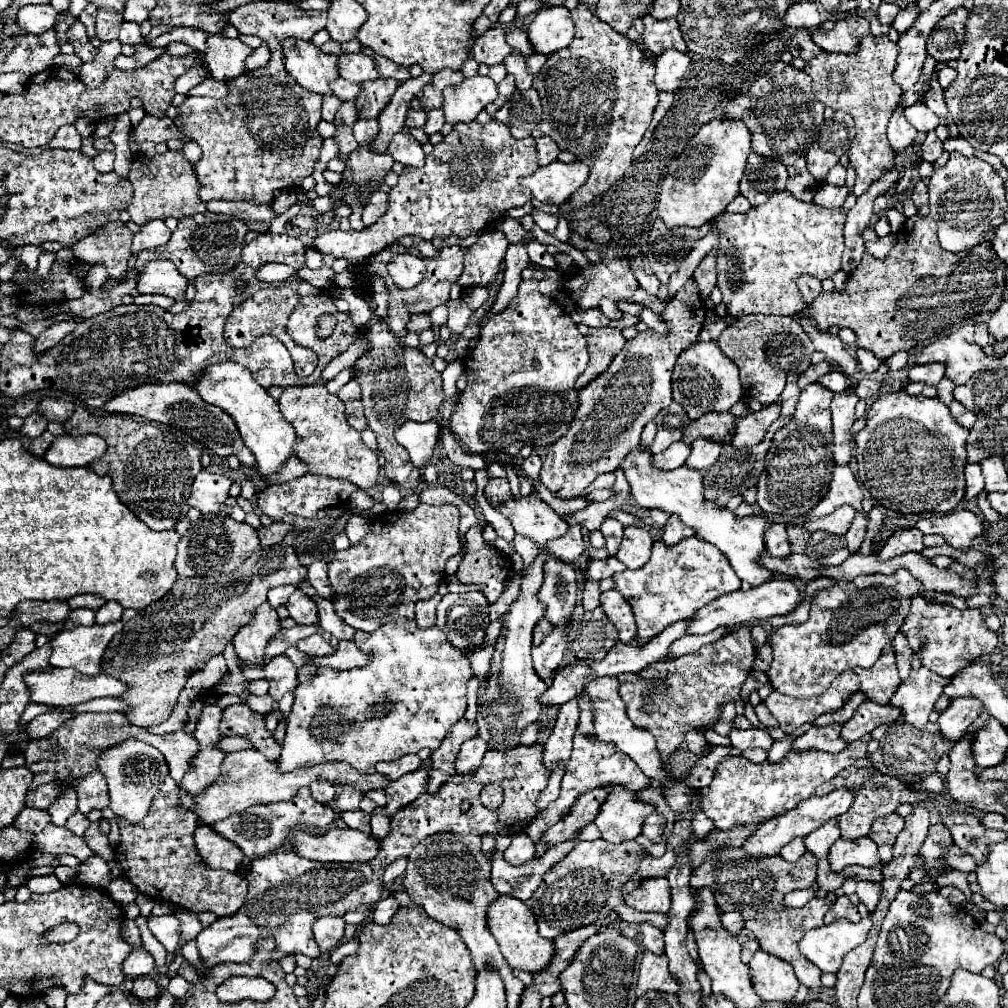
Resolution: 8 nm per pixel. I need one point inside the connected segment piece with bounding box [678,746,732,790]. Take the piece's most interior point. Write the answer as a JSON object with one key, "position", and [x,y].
{"position":[700,775]}

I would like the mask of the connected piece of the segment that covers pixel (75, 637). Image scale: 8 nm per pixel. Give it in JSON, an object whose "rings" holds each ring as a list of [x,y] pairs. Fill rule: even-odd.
{"rings":[[[122,622],[62,630],[52,638],[54,652],[50,656],[50,664],[56,668],[74,668],[82,674],[98,676],[102,674],[102,654],[118,630],[122,630]]]}

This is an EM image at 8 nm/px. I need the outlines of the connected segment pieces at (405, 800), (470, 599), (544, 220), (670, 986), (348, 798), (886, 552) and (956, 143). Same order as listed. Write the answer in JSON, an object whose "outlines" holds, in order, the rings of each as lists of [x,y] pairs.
{"outlines":[[[[430,758],[422,762],[414,774],[404,774],[402,778],[390,782],[386,786],[386,816],[394,816],[402,806],[414,802],[422,792],[426,792],[426,778],[430,772]]],[[[468,592],[468,594],[446,594],[442,596],[438,610],[436,610],[436,626],[448,636],[448,640],[460,650],[476,650],[484,644],[484,634],[490,624],[488,614],[488,600],[482,592]]],[[[534,208],[534,210],[530,212],[530,216],[532,216],[534,224],[538,224],[544,232],[554,232],[554,228],[556,228],[556,224],[558,224],[558,218],[556,218],[554,214],[546,214],[546,212],[538,210],[538,208]]],[[[644,952],[636,986],[638,986],[636,996],[642,996],[646,990],[660,990],[660,992],[678,990],[678,982],[674,982],[674,978],[670,978],[670,970],[666,966],[666,954]]],[[[344,788],[340,792],[340,796],[336,798],[336,810],[338,814],[346,812],[346,810],[358,810],[358,804],[362,800],[362,792],[360,790],[354,790],[354,788]]],[[[908,528],[908,530],[896,530],[884,544],[884,548],[876,554],[882,560],[894,558],[898,554],[906,554],[906,552],[922,552],[922,538],[924,534],[916,528]]],[[[948,138],[943,142],[943,148],[945,151],[951,153],[953,151],[958,151],[966,157],[974,155],[975,149],[971,144],[964,138]]]]}

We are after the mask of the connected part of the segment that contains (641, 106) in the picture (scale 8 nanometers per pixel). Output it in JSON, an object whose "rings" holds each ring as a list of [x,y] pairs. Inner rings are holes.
{"rings":[[[578,4],[572,10],[572,20],[576,24],[576,34],[570,46],[558,50],[558,54],[552,54],[542,70],[534,76],[534,88],[538,90],[544,108],[542,122],[538,124],[534,136],[554,138],[562,150],[576,154],[576,158],[590,168],[590,178],[586,180],[586,184],[580,186],[570,196],[570,200],[560,206],[562,216],[572,216],[576,210],[594,204],[596,198],[602,198],[610,190],[610,186],[624,176],[624,172],[632,164],[632,150],[650,126],[652,112],[658,104],[658,90],[654,86],[656,68],[654,62],[638,48],[638,44],[620,36],[586,6]]]}

